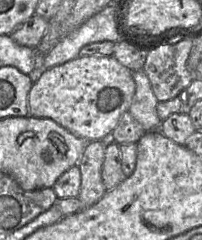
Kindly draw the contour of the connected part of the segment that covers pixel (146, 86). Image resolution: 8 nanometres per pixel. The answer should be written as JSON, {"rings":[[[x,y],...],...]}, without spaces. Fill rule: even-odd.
{"rings":[[[142,70],[132,71],[135,93],[127,112],[142,126],[145,132],[159,130],[161,120],[157,114],[157,103],[147,75]]]}

